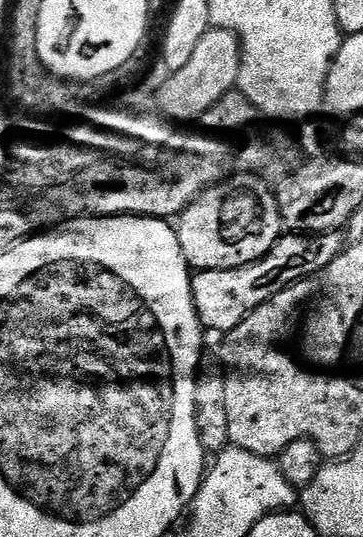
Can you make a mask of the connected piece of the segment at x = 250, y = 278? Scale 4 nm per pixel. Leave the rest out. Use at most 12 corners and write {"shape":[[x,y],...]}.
{"shape":[[336,233],[285,234],[233,271],[196,271],[205,332],[232,331],[345,250]]}

